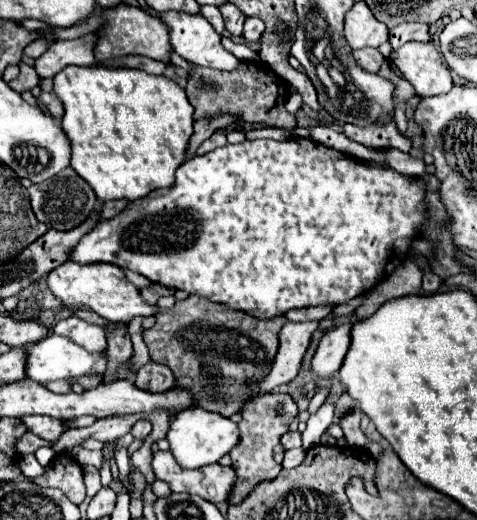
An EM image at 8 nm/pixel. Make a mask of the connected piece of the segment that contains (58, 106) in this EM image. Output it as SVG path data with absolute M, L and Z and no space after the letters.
M42 92L42 94L40 94L40 100L44 102L44 106L46 106L46 110L50 112L50 116L52 116L52 118L62 120L64 108L62 108L62 102L56 98L56 94L54 94L54 92Z

